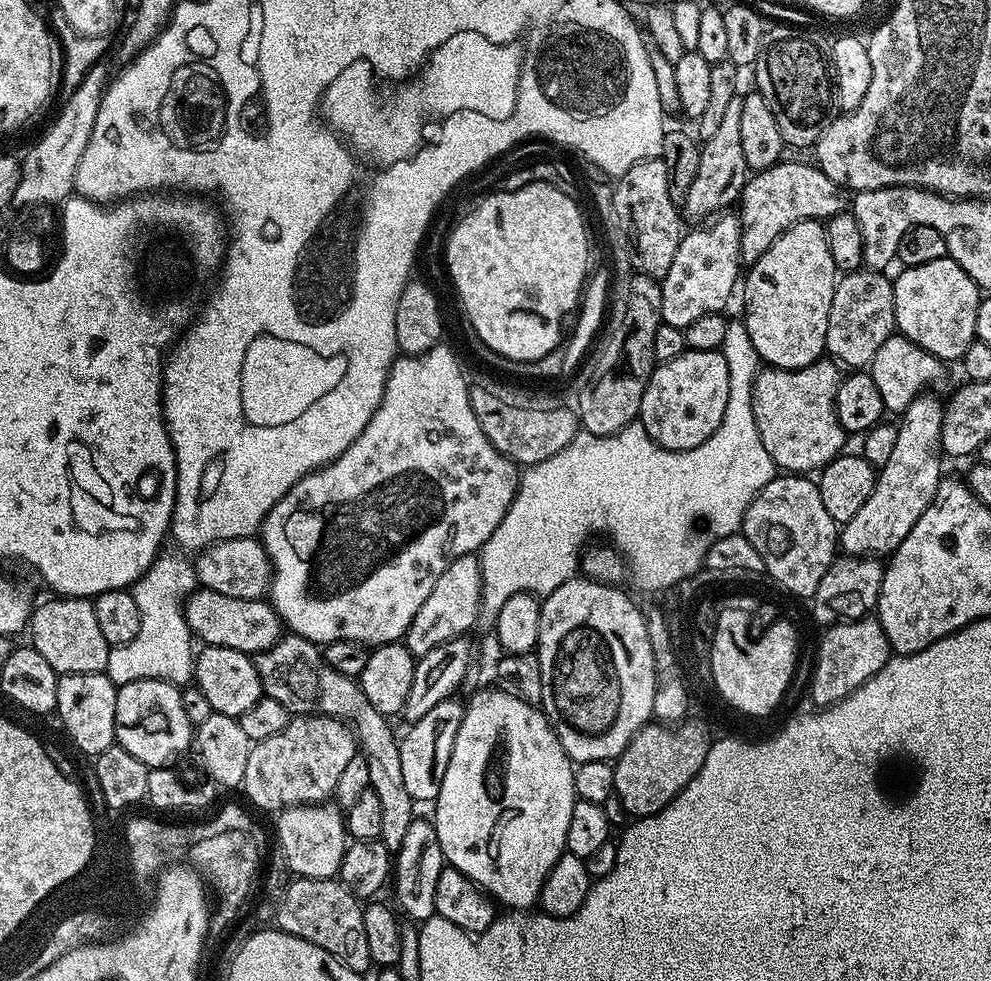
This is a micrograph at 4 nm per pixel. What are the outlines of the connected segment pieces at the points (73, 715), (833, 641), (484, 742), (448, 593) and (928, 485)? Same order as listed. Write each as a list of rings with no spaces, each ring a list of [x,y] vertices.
[[[105,673],[61,675],[57,682],[57,704],[55,715],[60,715],[72,744],[89,758],[102,754],[102,750],[113,747],[116,739],[114,726],[114,702],[117,685]]]
[[[867,616],[858,620],[843,621],[827,627],[823,632],[825,632],[825,634],[818,648],[810,696],[813,702],[816,703],[813,705],[820,708],[828,708],[839,705],[842,698],[848,696],[856,690],[858,686],[864,684],[869,678],[876,674],[878,670],[891,659],[892,651],[885,631],[882,630],[879,620],[874,616]]]
[[[503,687],[484,688],[481,692],[473,694],[464,704],[464,717],[462,726],[458,726],[458,738],[454,738],[454,750],[450,754],[450,766],[446,766],[446,778],[442,778],[442,790],[438,790],[438,798],[434,801],[436,816],[434,823],[438,842],[442,846],[442,854],[447,867],[466,874],[480,889],[488,893],[497,905],[508,910],[528,910],[531,904],[535,905],[540,899],[540,891],[550,874],[550,870],[557,864],[566,849],[566,830],[570,830],[570,810],[576,805],[576,791],[574,790],[574,774],[576,773],[574,762],[562,750],[562,742],[556,737],[557,729],[551,719],[537,705],[527,704],[522,698],[518,698]]]
[[[475,555],[459,556],[446,570],[442,570],[442,578],[434,582],[434,590],[430,590],[430,598],[422,602],[422,610],[414,614],[414,622],[410,622],[408,631],[402,640],[411,650],[412,655],[419,658],[434,650],[434,646],[442,646],[442,642],[459,640],[473,627],[477,627],[480,619],[480,599],[484,579],[480,573],[480,561]]]
[[[928,395],[914,397],[899,417],[896,445],[889,461],[878,470],[870,498],[866,498],[858,514],[839,529],[838,548],[843,555],[887,557],[895,552],[906,534],[914,530],[914,522],[918,522],[926,506],[930,506],[942,479],[940,467],[946,463],[946,457],[942,446],[945,405]]]

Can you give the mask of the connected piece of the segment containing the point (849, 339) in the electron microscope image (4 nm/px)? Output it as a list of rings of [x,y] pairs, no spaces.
[[[861,270],[843,273],[836,281],[834,302],[830,302],[830,318],[826,322],[824,350],[845,369],[867,369],[882,344],[897,331],[894,286],[884,275],[880,270]]]

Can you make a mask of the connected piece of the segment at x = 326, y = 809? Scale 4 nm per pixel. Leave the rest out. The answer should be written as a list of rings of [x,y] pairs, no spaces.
[[[335,802],[319,804],[299,804],[285,808],[275,817],[278,851],[288,863],[288,871],[293,877],[331,880],[342,866],[344,849],[350,843],[345,813]]]

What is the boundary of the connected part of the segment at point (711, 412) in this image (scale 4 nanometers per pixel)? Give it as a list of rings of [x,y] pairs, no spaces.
[[[685,350],[678,358],[657,363],[653,368],[646,394],[642,394],[638,422],[661,448],[685,452],[694,446],[702,446],[702,442],[718,430],[726,414],[729,394],[730,374],[726,370],[724,355],[720,351]]]

